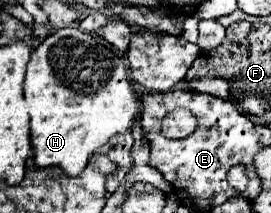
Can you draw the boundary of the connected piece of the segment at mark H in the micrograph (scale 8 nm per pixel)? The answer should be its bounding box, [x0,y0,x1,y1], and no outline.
[24,28,142,176]

